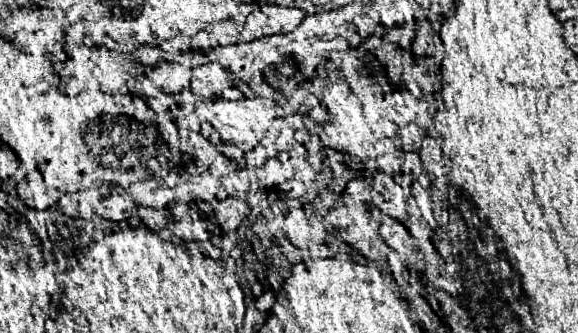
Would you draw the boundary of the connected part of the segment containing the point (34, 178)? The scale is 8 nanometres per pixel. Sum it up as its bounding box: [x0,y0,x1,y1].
[18,170,60,210]

